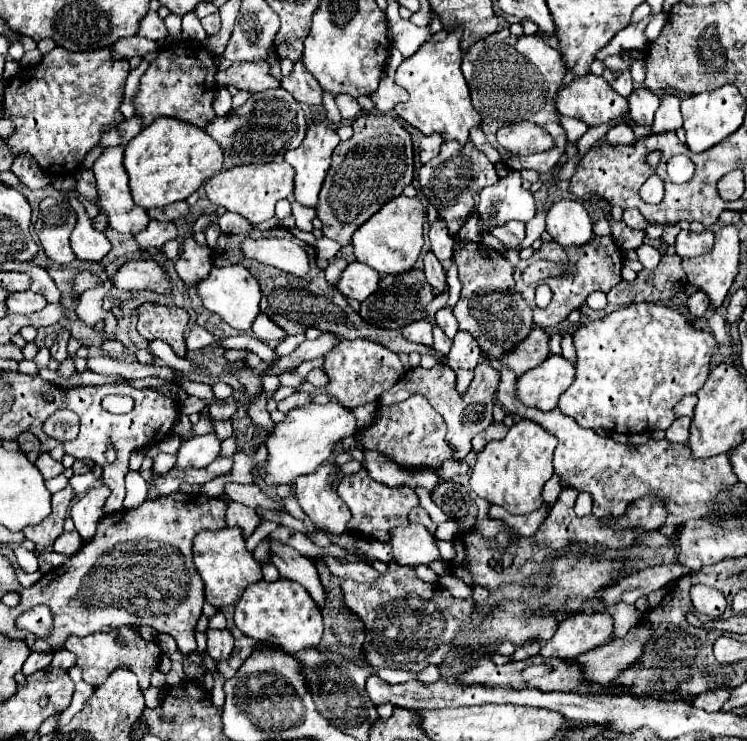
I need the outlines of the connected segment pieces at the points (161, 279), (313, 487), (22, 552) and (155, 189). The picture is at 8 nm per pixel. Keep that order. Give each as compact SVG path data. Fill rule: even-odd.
M153 258L127 262L113 276L113 284L119 290L131 290L131 292L133 290L153 290L157 294L169 294L171 292L169 274Z
M321 464L317 472L299 476L295 480L295 496L307 518L313 522L315 530L325 530L339 536L347 532L349 508L329 482L329 474L333 470L337 470L339 476L339 468L333 464Z
M15 548L13 550L15 552L15 558L17 558L17 562L19 562L19 566L25 570L25 572L35 572L37 570L37 558L35 558L35 554L33 552L29 552L29 550L25 550L25 548Z
M157 118L125 146L125 168L129 174L129 188L133 202L141 208L157 208L185 200L187 196L197 192L205 180L219 174L223 170L223 152L221 146L205 130L185 124L181 120Z

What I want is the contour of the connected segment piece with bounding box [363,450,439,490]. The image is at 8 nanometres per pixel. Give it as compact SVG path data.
M365 450L363 468L367 470L367 474L373 480L383 482L385 486L411 486L411 488L423 486L427 490L433 490L439 480L433 470L407 472L403 466L399 466L391 458L387 458L379 452L373 452L373 450Z

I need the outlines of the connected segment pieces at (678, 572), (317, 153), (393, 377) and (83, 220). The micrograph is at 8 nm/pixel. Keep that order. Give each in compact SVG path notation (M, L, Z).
M657 564L657 566L649 566L641 572L635 572L627 578L621 578L617 584L609 586L603 590L603 594L599 596L603 606L613 606L617 602L625 602L625 604L635 604L637 598L647 596L649 592L655 592L659 588L663 588L665 584L669 584L671 580L679 580L681 576L685 576L685 568L681 568L679 564Z
M317 118L313 122L313 126L307 130L307 136L301 142L301 146L295 148L295 150L289 150L285 154L285 162L289 162L295 170L295 190L293 190L295 202L299 202L303 206L309 206L309 208L317 206L317 196L319 196L321 184L323 184L323 180L329 172L329 166L331 166L331 154L333 154L333 150L339 142L341 140L339 140L337 132L323 118Z
M341 340L341 344L327 352L323 370L331 380L325 390L331 398L335 398L339 404L345 404L347 408L377 402L377 398L389 390L405 372L395 352L389 352L387 348L381 348L381 344L373 344L369 340Z
M67 198L67 202L77 212L77 226L71 234L71 248L73 248L75 256L79 260L87 260L87 262L101 262L107 256L107 252L111 250L109 240L105 238L103 232L93 228L79 198Z

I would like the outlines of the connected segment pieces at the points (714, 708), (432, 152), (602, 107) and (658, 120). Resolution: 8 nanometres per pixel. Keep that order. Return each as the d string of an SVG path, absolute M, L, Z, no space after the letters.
M719 688L719 690L713 690L713 692L703 692L701 696L697 696L693 700L693 706L695 708L703 708L707 712L719 712L721 706L725 704L725 700L729 700L729 688Z
M433 134L433 136L425 136L421 142L419 142L419 156L421 156L421 164L427 164L433 156L437 156L439 152L439 146L443 144L441 136Z
M587 74L573 80L557 96L557 110L587 126L605 124L627 112L627 100L619 96L601 76Z
M663 92L661 104L659 104L657 114L655 114L655 122L653 122L653 134L681 128L679 102L681 102L681 98L677 92Z

